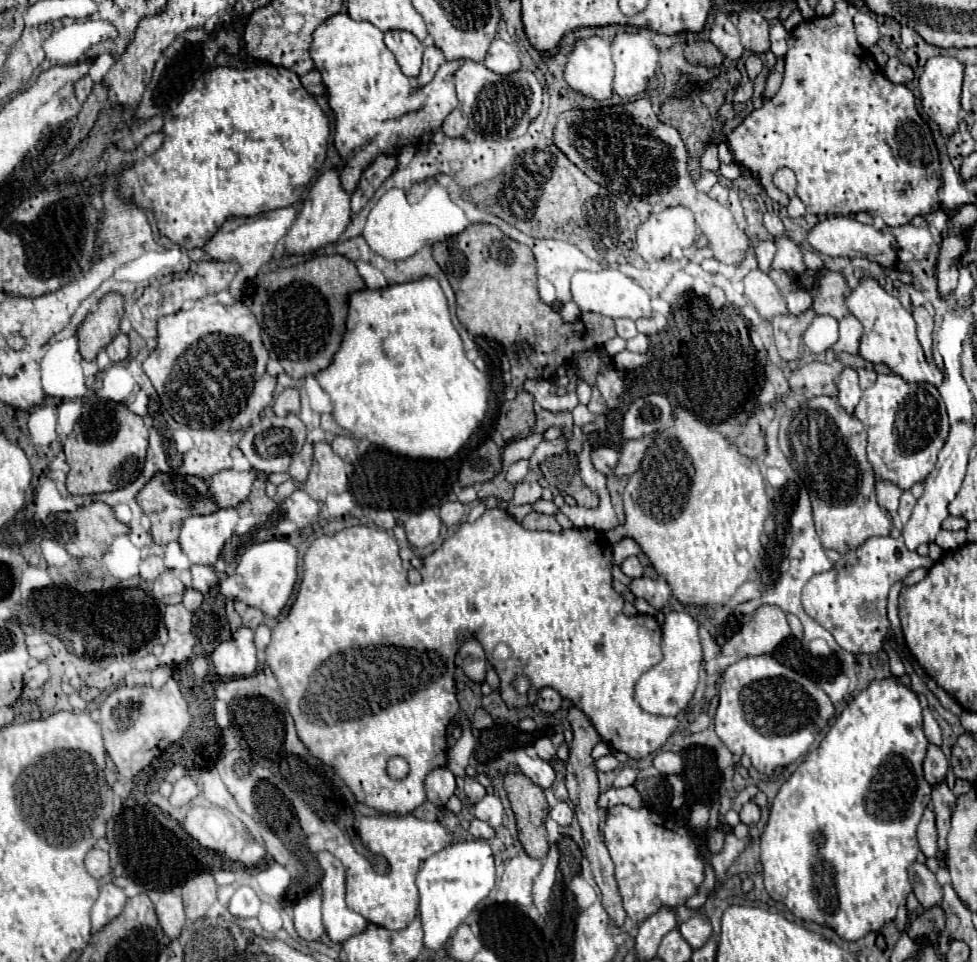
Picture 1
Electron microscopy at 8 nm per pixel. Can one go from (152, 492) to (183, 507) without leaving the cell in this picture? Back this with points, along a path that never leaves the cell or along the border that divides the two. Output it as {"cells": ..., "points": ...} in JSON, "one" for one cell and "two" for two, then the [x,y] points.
{"cells":"one","points":[[168,499]]}

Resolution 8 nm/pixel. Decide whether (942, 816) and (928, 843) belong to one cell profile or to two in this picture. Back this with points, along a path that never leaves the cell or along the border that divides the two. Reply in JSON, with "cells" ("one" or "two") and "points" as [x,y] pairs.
{"cells":"two","points":[[930,806],[934,811],[934,820],[937,823],[937,845],[939,854],[938,857]]}

